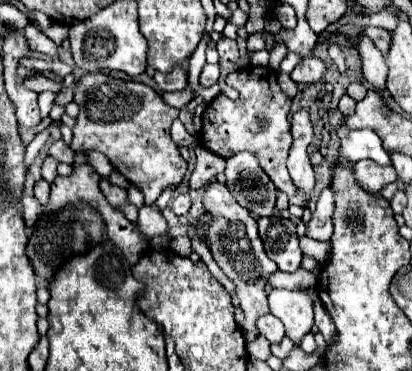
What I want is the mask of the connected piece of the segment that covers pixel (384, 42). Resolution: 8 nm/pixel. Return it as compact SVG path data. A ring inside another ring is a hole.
M366 26L364 30L364 36L368 36L372 42L374 42L374 46L386 56L388 54L388 42L390 42L390 34L384 30L384 28L374 28L374 26Z

